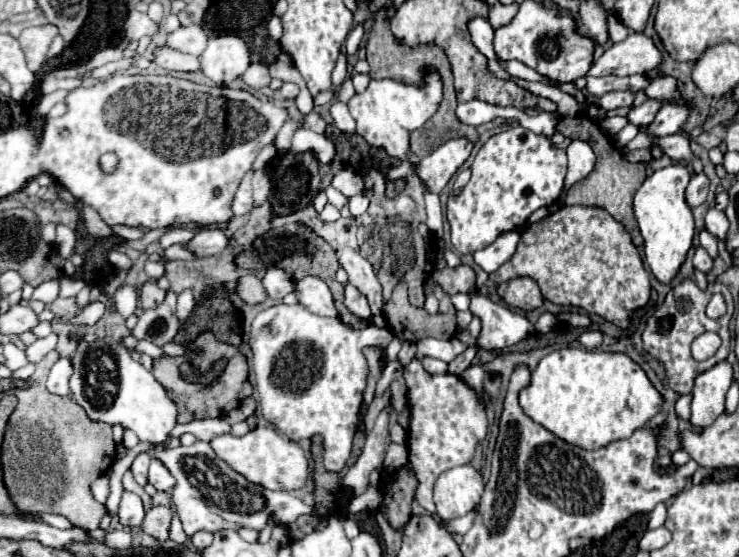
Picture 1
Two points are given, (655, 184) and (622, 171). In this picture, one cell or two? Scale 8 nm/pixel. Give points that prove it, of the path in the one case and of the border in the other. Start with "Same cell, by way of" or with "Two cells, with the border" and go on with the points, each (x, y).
Two cells, with the border (642, 248), (644, 240), (633, 210), (633, 200), (635, 192), (641, 187), (647, 176)

